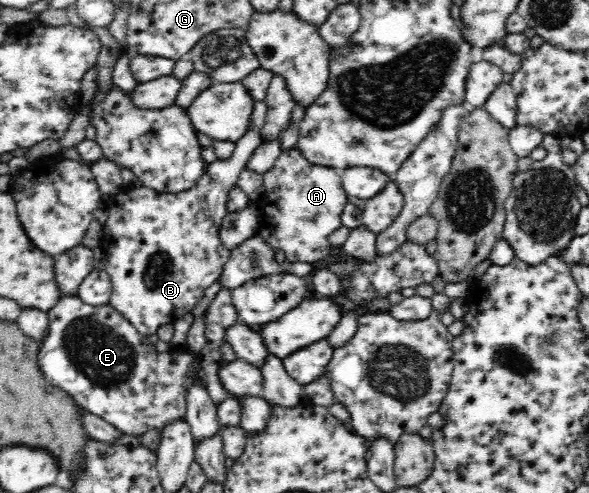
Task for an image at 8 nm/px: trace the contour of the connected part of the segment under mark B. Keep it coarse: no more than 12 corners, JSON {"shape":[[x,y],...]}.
{"shape":[[261,145],[233,155],[181,193],[103,201],[109,303],[144,336],[220,280],[226,201]]}

